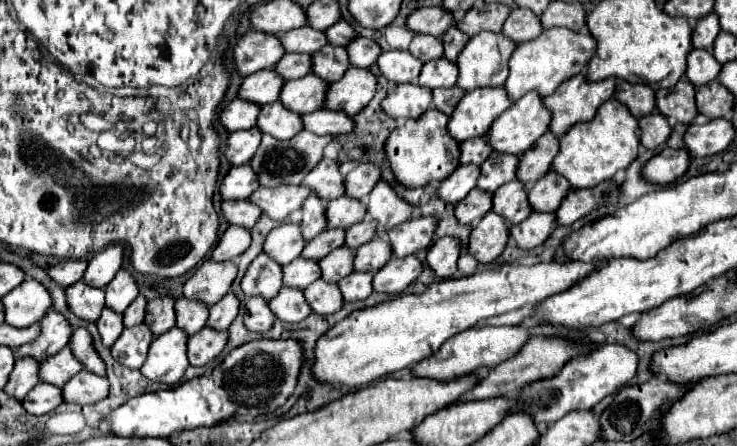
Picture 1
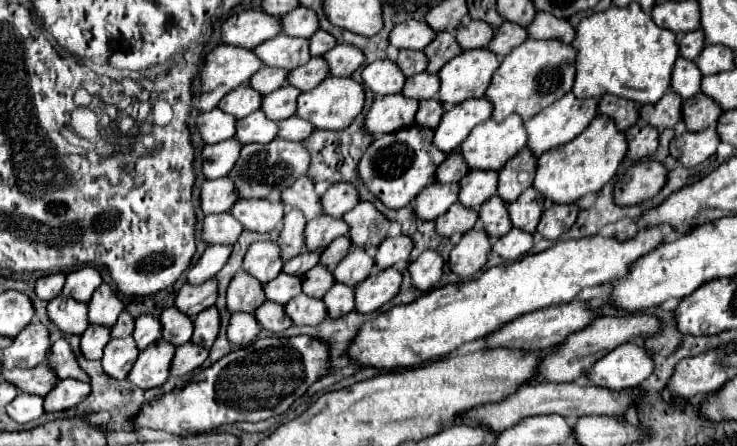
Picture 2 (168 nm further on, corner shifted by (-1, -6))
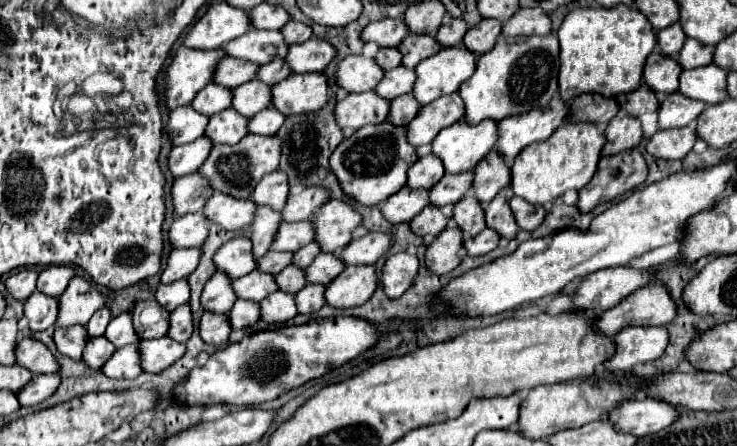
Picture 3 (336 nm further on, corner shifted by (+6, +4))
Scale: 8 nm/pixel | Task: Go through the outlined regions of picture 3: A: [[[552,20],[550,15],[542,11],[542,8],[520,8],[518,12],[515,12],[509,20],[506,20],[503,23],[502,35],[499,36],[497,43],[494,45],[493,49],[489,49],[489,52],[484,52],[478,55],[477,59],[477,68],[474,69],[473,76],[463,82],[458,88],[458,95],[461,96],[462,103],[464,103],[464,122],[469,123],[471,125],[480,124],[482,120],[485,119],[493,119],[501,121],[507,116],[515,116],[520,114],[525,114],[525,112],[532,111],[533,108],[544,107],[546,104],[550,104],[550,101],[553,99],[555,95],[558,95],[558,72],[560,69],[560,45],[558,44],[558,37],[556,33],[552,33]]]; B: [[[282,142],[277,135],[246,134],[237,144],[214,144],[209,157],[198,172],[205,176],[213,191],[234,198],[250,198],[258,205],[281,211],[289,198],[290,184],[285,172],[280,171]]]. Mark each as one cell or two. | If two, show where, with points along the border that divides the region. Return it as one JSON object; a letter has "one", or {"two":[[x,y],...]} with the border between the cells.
{"A":{"two":[[551,33],[526,35],[502,35]]},"B":{"two":[[279,169],[269,172],[256,185],[250,197]]}}

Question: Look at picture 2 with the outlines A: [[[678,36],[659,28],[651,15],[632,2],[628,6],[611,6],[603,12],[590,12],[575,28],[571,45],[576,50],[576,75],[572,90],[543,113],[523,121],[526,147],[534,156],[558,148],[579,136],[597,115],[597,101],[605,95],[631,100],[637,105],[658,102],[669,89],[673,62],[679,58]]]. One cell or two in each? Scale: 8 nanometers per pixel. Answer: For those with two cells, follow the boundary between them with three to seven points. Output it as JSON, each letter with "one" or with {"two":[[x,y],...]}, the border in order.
{"A":{"two":[[571,90],[571,93],[581,100],[586,97],[593,97],[597,100]]}}

